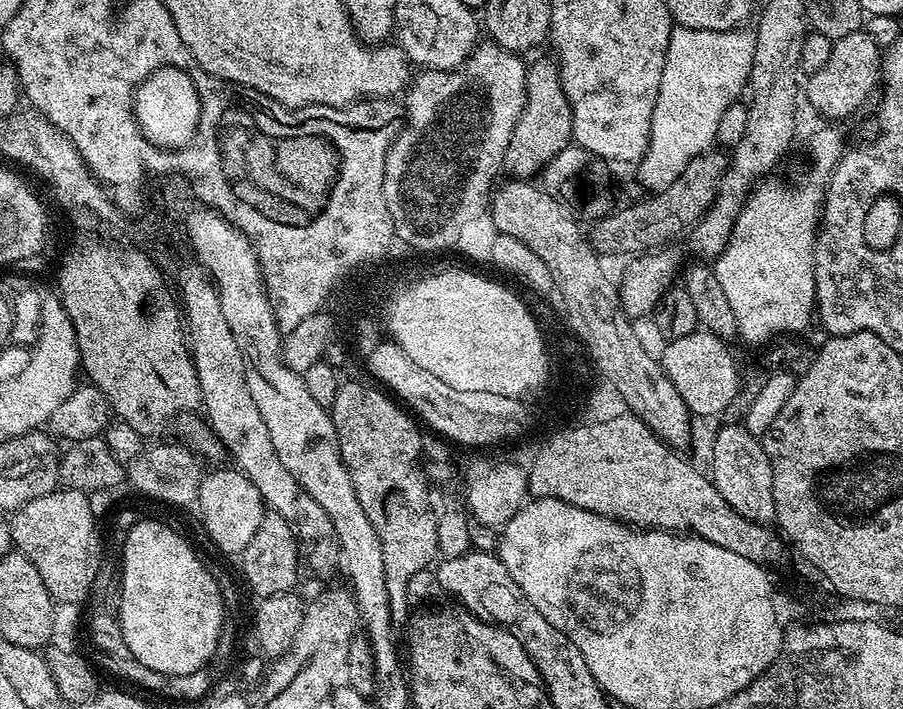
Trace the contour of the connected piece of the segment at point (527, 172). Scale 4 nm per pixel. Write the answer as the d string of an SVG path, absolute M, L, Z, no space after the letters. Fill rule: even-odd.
M551 59L536 60L527 65L526 98L522 114L514 126L514 134L510 134L510 146L506 146L506 154L502 165L509 177L517 180L531 181L532 175L539 173L552 157L558 155L563 148L573 143L572 107L566 98L566 90L562 90L560 68Z

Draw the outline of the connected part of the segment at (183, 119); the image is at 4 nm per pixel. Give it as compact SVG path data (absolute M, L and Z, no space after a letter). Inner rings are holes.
M166 66L152 72L136 89L134 113L145 140L153 147L184 150L194 140L204 104L199 87L196 88L190 72Z

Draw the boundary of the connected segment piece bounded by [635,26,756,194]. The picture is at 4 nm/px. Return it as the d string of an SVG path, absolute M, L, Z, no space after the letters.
M741 26L737 28L722 30L690 29L673 27L670 34L670 46L666 54L666 62L662 70L662 82L658 90L656 105L652 111L650 122L650 142L646 154L635 165L636 180L645 188L645 193L659 194L665 192L686 170L686 166L695 156L709 151L716 144L718 134L718 122L722 114L731 104L741 99L740 91L747 89L752 75L752 59L754 58L755 31Z

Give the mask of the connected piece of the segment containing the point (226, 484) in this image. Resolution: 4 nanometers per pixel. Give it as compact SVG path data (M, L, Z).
M220 468L201 479L198 505L200 504L200 516L204 519L204 528L208 531L209 538L224 552L242 554L246 546L250 546L250 538L254 538L254 533L262 522L266 505L254 482L240 470L232 468Z

